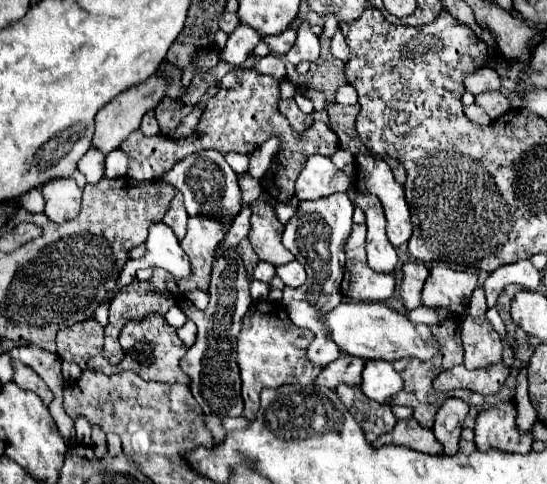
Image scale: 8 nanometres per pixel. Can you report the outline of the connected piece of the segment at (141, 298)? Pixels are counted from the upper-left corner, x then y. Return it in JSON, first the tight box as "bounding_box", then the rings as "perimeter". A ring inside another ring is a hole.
{"bounding_box":[104,279,176,365],"perimeter":[[[134,279],[128,287],[124,287],[112,301],[110,301],[110,319],[104,327],[104,359],[108,363],[116,365],[122,361],[124,351],[118,343],[118,333],[130,319],[142,319],[148,313],[160,313],[166,315],[168,309],[176,305],[176,299],[172,295],[154,291],[148,283]]]}

